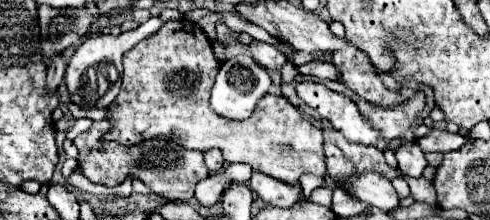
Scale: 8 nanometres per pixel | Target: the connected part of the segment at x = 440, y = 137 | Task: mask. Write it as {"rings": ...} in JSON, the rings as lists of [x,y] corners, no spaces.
{"rings":[[[430,130],[430,134],[422,136],[418,140],[420,148],[422,150],[436,150],[440,148],[440,152],[450,152],[450,150],[458,150],[462,148],[464,144],[472,142],[472,138],[468,134],[454,134],[454,132],[448,132],[448,130]]]}

